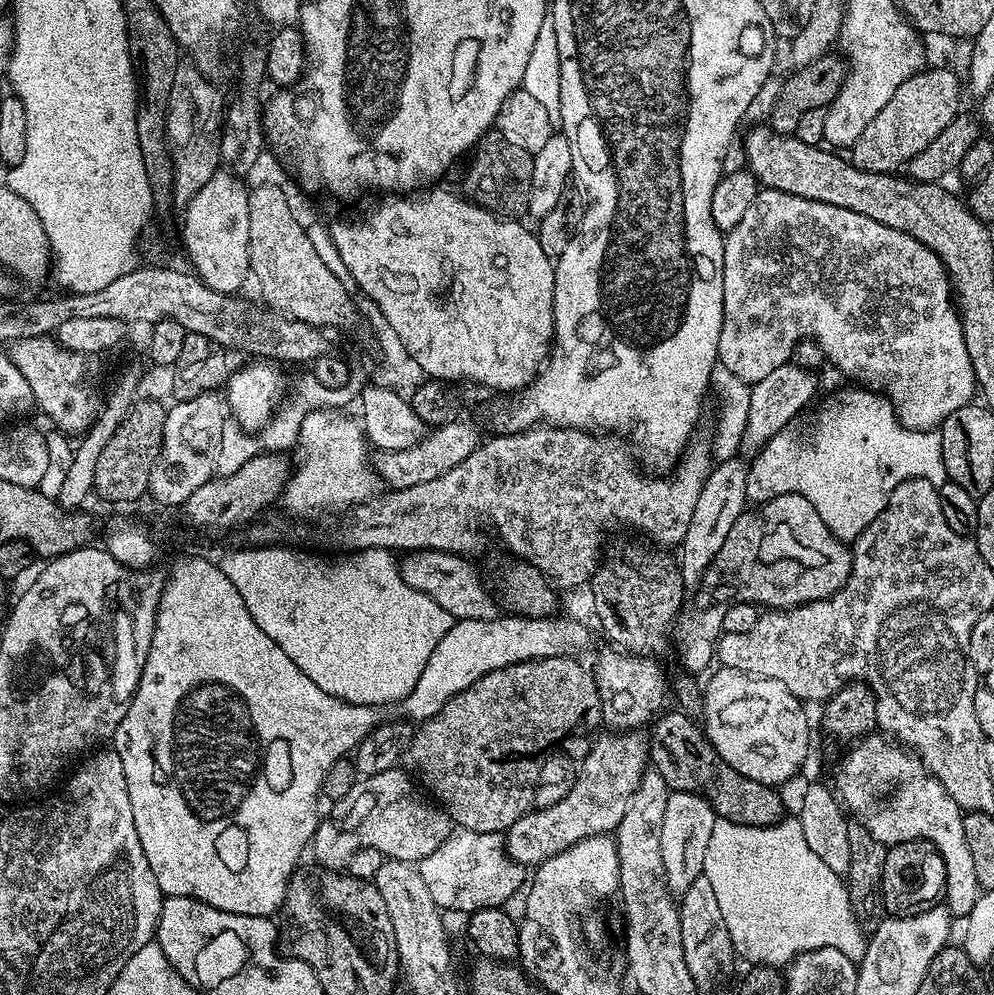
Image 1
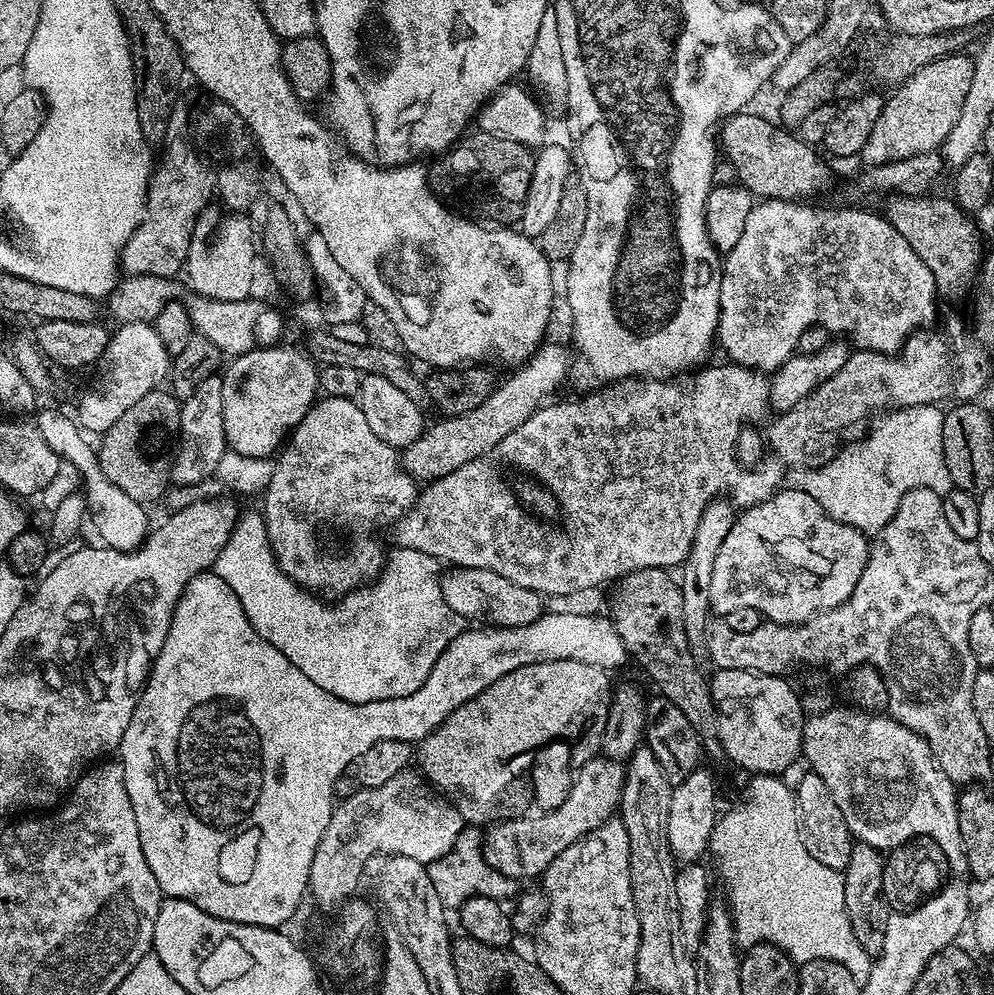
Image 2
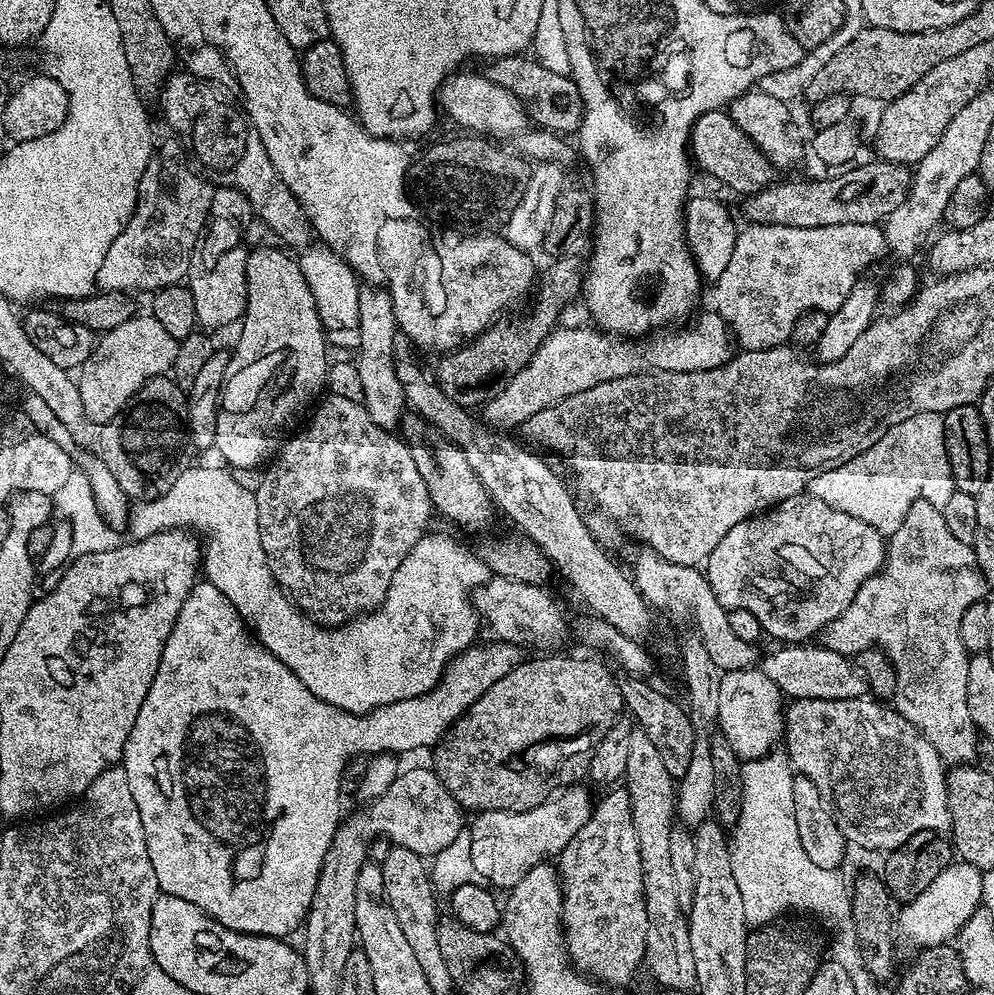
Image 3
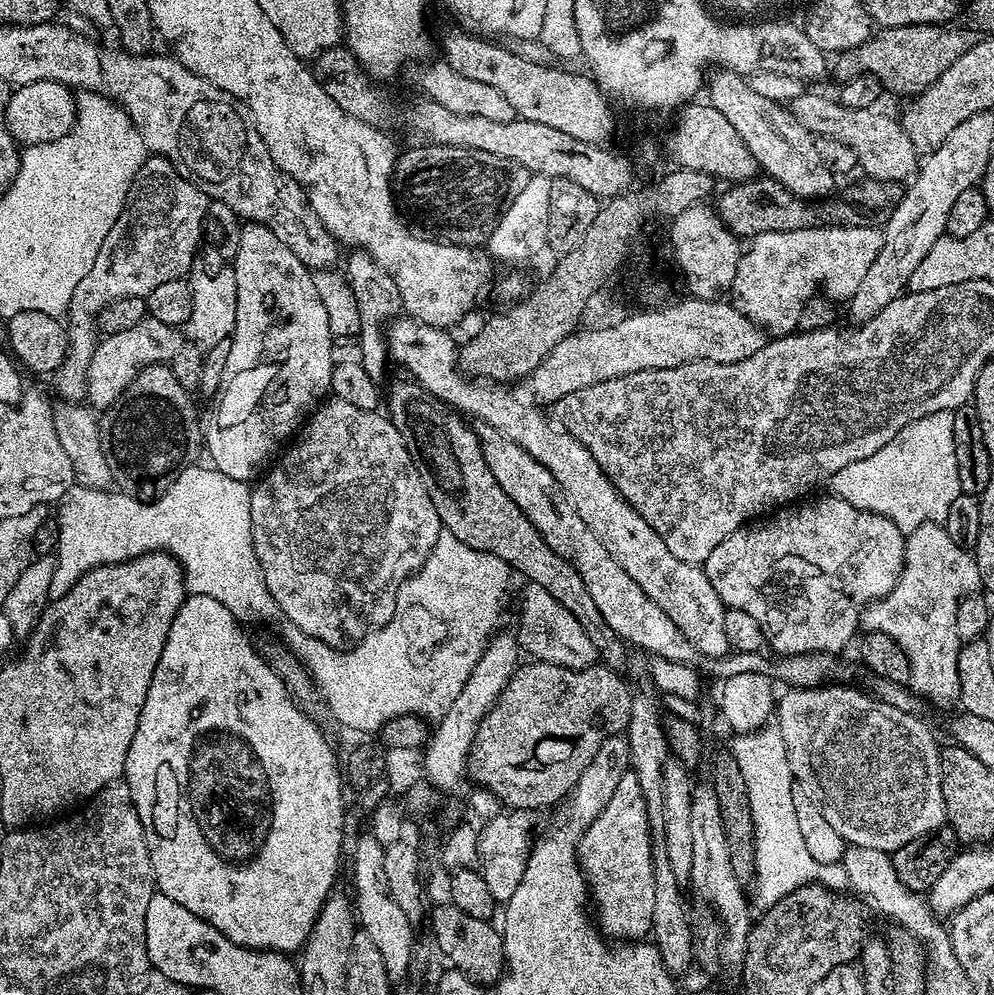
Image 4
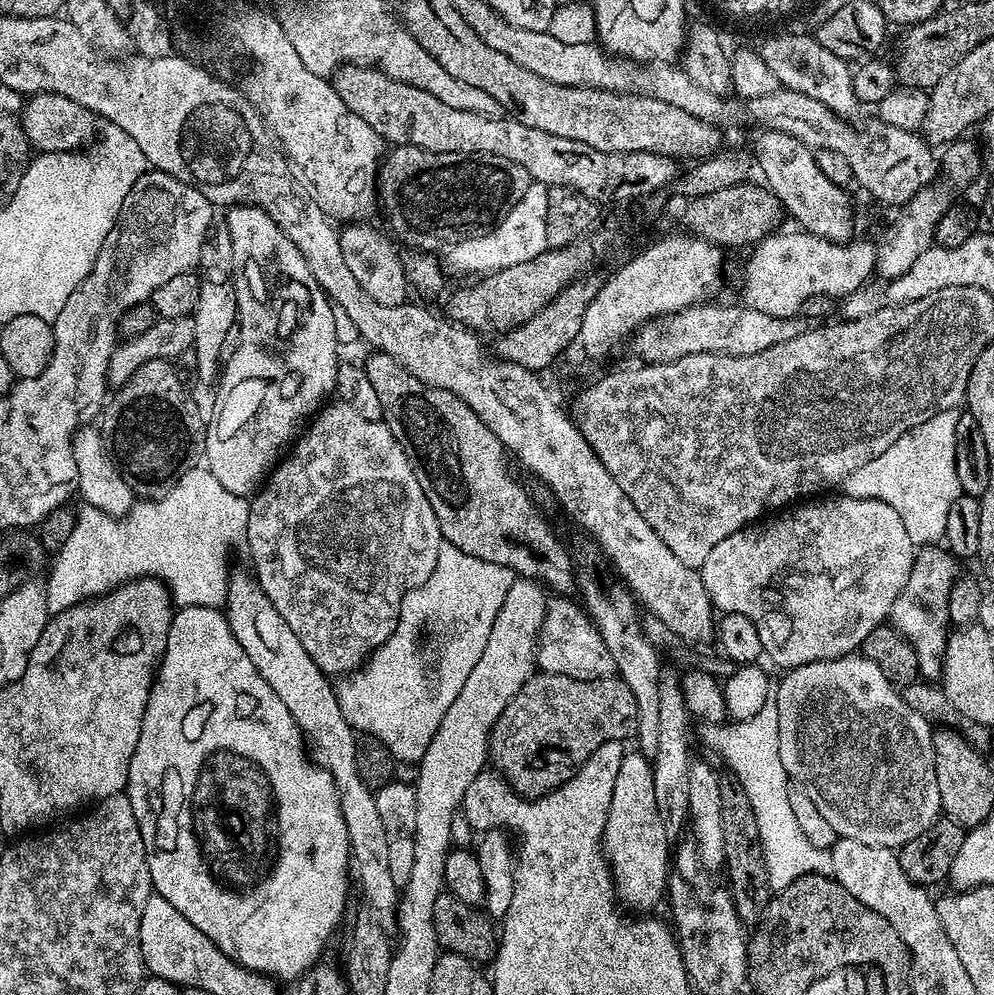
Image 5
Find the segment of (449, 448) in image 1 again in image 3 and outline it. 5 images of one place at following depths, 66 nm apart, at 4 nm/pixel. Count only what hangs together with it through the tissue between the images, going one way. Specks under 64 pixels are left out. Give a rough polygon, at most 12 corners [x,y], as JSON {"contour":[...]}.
{"contour":[[702,312],[648,345],[592,326],[557,327],[483,423],[538,410],[635,372],[721,368],[732,329]]}

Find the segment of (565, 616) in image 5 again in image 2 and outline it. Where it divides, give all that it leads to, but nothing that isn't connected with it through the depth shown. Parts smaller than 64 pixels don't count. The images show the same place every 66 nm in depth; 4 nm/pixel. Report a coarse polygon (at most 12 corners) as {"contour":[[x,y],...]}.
{"contour":[[449,567],[446,606],[509,628],[544,612],[539,592],[494,570]]}

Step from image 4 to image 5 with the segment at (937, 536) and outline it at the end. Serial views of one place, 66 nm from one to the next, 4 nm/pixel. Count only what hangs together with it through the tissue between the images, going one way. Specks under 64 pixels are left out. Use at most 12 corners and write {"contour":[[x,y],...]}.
{"contour":[[921,547],[891,627],[939,681],[950,590],[962,572],[947,547]]}

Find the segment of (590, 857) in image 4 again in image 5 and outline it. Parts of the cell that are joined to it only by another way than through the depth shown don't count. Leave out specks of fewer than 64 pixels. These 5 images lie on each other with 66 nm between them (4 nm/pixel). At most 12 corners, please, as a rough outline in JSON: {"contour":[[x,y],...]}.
{"contour":[[625,751],[602,847],[617,901],[651,913],[670,841],[652,760]]}

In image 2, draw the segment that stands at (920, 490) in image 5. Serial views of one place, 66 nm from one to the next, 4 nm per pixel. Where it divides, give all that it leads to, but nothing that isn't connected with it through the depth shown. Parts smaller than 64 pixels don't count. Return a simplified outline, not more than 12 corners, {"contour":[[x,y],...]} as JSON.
{"contour":[[935,404],[881,415],[807,469],[830,518],[875,534],[915,488],[954,485]]}

